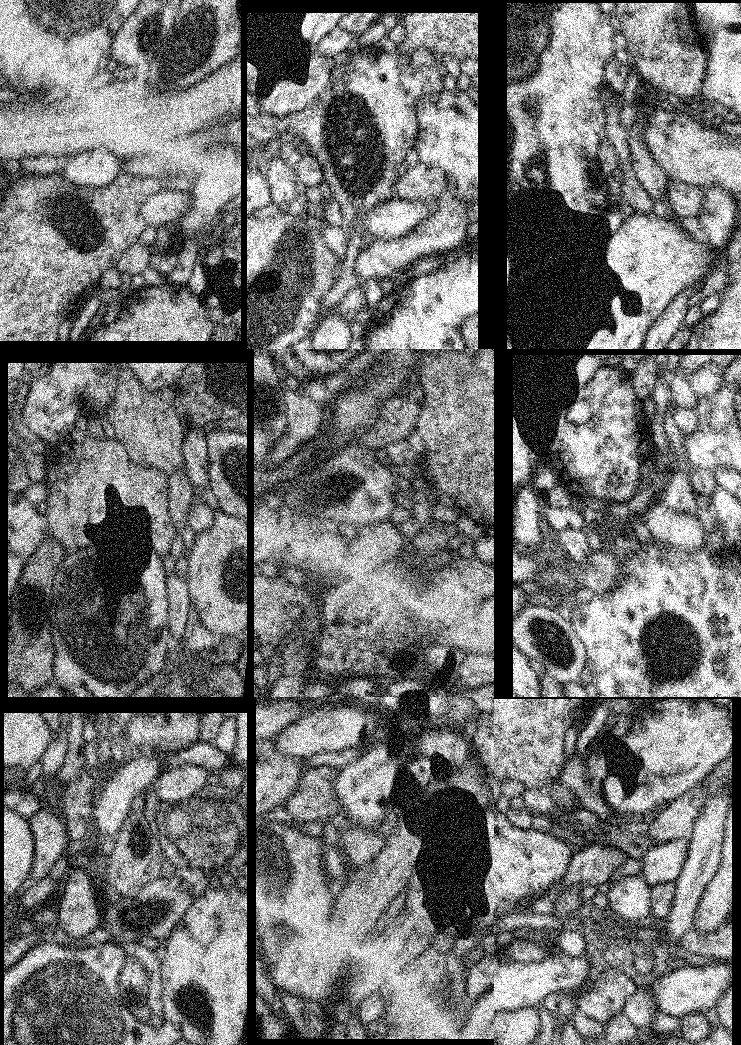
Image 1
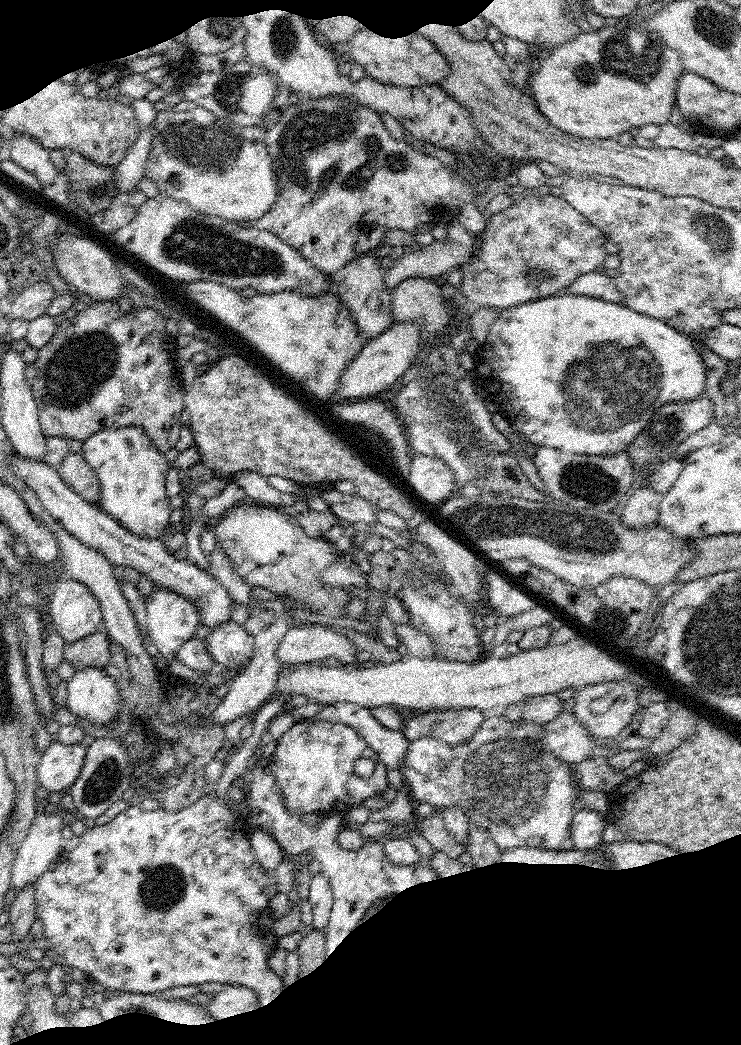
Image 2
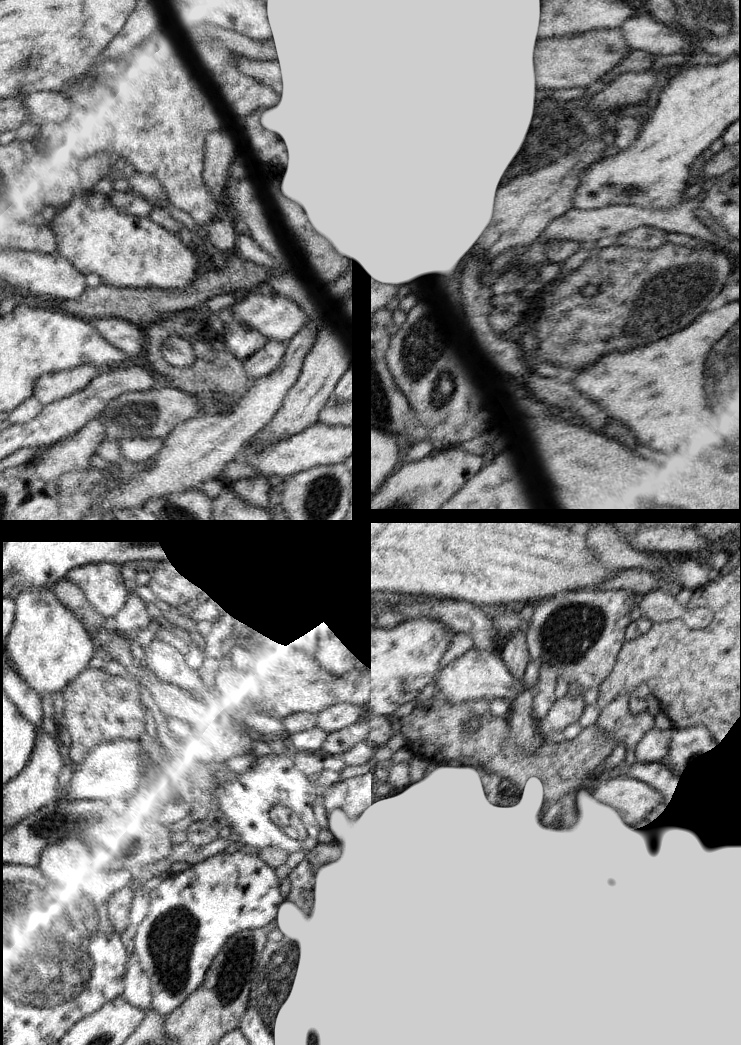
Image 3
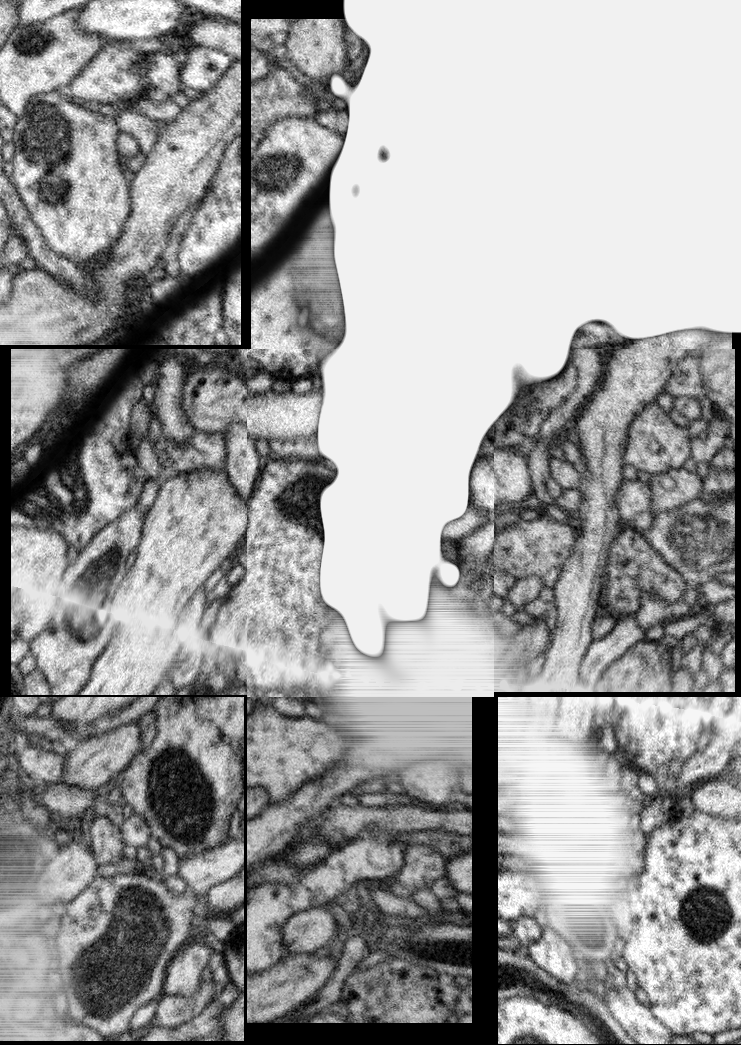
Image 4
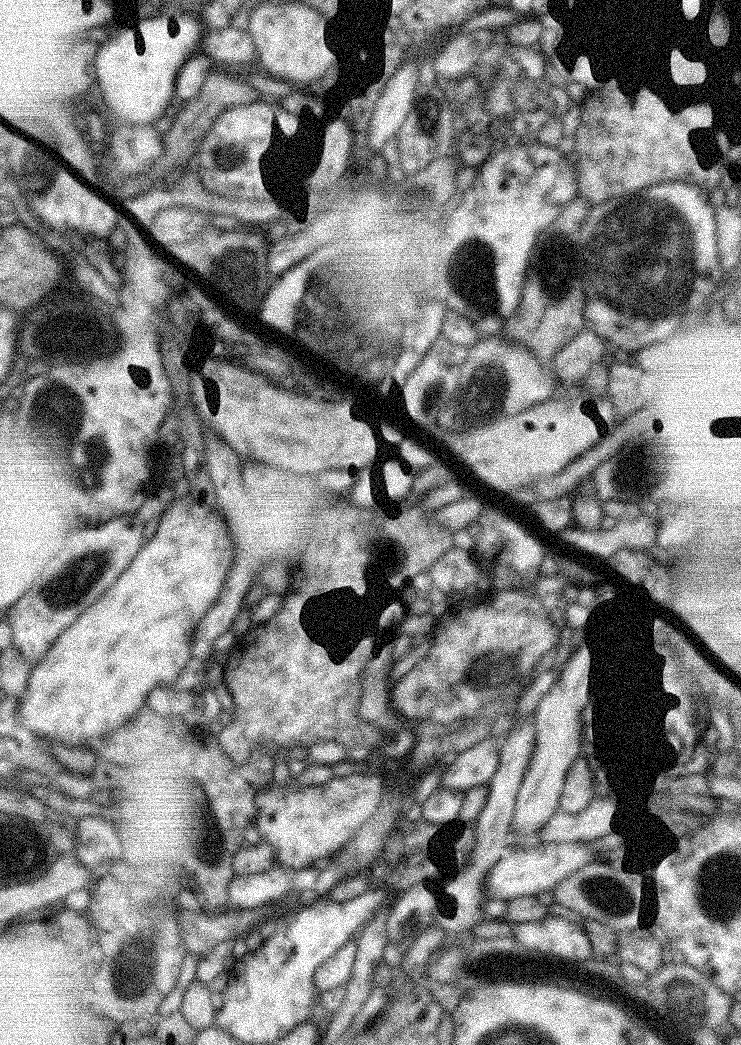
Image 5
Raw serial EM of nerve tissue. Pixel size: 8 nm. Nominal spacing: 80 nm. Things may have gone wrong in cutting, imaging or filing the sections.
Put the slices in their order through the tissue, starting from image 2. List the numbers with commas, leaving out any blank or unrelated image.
2, 4, 1, 5, 3

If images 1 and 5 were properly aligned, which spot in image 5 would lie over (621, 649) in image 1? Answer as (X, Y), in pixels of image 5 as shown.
(683, 886)

